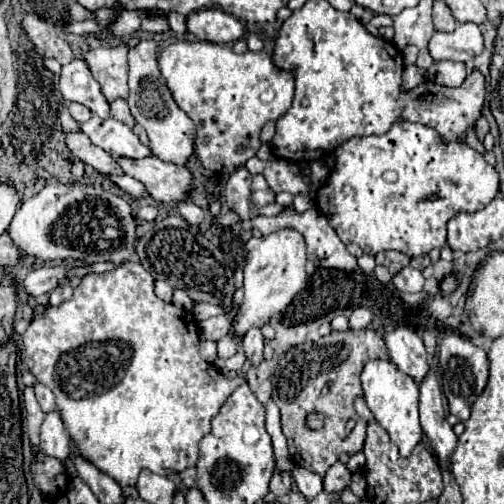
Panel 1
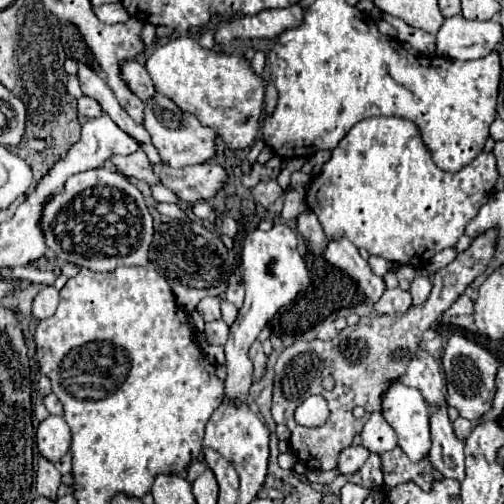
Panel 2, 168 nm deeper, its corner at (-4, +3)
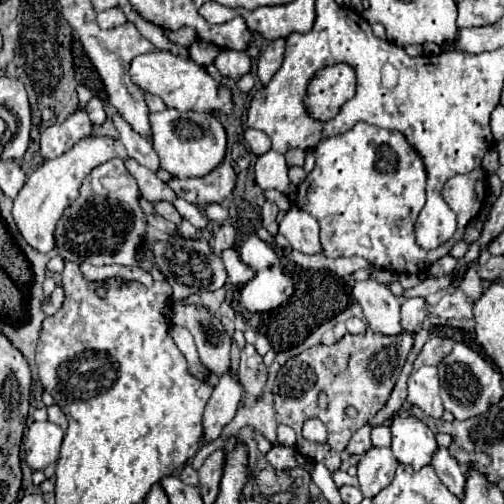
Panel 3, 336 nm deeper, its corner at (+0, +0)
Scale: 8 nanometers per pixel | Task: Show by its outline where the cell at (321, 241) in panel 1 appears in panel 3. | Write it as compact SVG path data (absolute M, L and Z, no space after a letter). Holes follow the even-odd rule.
M355 282L353 296L361 304L371 330L381 334L403 332L399 322L401 300L381 282Z

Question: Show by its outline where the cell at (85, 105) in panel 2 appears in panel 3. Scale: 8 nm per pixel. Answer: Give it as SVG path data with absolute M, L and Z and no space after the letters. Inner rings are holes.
M93 96L93 98L87 102L85 110L87 110L87 114L89 114L89 118L91 118L93 124L103 124L105 118L107 118L107 116L105 116L105 108L103 108L103 102L101 102L97 96Z

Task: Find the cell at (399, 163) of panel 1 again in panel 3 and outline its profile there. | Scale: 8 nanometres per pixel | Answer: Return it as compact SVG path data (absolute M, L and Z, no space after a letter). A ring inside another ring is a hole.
M367 122L355 124L349 132L333 136L325 142L321 142L315 148L317 154L317 164L313 172L307 174L305 182L299 184L295 204L301 210L307 210L321 226L321 246L323 254L329 258L339 258L339 256L361 256L369 264L399 272L399 274L423 274L429 270L429 266L445 256L455 242L461 240L465 226L479 216L479 212L485 206L485 196L487 196L487 174L483 168L475 168L469 174L453 176L445 182L443 186L443 200L445 204L457 214L457 232L447 244L441 244L435 250L423 250L419 248L415 240L415 220L419 212L425 206L425 182L427 182L427 172L423 166L423 160L411 148L407 138L397 132L397 130L385 130Z

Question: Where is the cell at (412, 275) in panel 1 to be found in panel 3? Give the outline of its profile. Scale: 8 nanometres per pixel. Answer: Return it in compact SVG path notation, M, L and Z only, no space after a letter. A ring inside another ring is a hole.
M409 298L401 304L401 326L407 332L417 332L425 318L425 298Z

